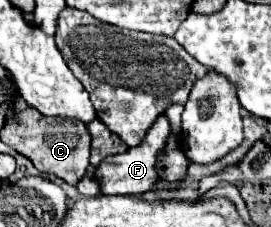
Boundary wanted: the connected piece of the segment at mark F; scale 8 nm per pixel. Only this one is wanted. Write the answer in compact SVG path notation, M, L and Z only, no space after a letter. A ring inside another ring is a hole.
M162 114L158 116L158 120L154 122L154 126L148 130L146 138L142 140L142 144L128 148L124 154L118 156L108 156L98 168L96 168L96 176L100 178L102 184L102 194L120 194L120 196L132 196L132 194L142 194L154 188L154 184L162 178L160 170L158 170L158 154L166 148L166 142L170 138L170 122L168 118Z

